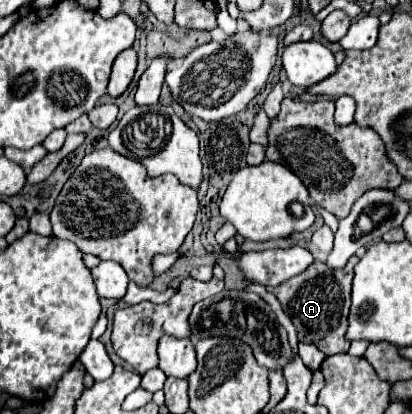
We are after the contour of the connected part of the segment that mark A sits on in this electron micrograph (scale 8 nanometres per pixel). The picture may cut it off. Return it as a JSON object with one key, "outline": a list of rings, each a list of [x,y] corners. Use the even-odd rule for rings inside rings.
{"outline":[[[357,257],[349,259],[349,263],[341,271],[341,277],[335,279],[337,285],[315,285],[313,269],[305,269],[301,275],[277,285],[277,289],[269,289],[269,293],[273,293],[279,299],[283,311],[291,317],[293,325],[297,327],[299,341],[317,345],[325,355],[345,353],[349,349],[345,333],[347,333],[347,315],[351,305],[351,279],[357,261],[359,261]]]}

